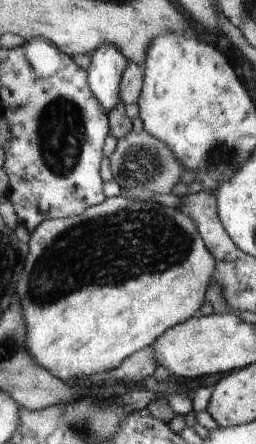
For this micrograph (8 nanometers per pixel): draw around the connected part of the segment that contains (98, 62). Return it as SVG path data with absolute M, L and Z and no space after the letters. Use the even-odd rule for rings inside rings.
M102 44L92 52L88 67L90 92L106 112L110 112L120 100L121 79L126 66L125 54L114 44Z

